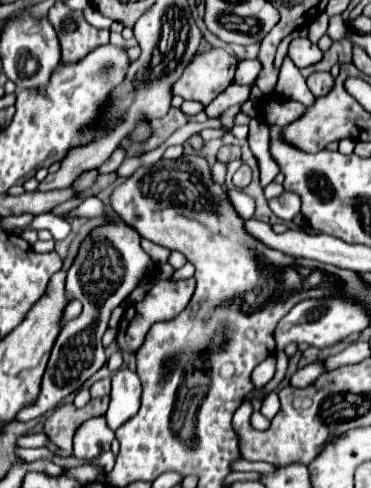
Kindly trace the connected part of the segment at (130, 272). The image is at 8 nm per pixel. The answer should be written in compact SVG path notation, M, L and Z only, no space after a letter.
M109 220L107 224L95 228L81 242L75 262L67 272L67 288L71 298L77 298L83 302L83 312L79 318L63 324L63 330L53 346L47 370L43 374L41 392L33 404L17 412L15 416L17 420L27 422L53 410L65 396L79 390L81 384L107 362L101 338L107 330L107 320L113 308L117 308L125 298L129 298L129 294L145 278L157 272L157 266L153 264L149 254L143 252L139 242L141 242L141 236L137 236L137 232L129 228L125 222L117 222L117 220Z

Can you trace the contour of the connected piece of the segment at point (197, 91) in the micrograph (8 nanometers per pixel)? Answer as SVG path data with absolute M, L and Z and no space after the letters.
M211 48L207 52L195 54L181 78L173 84L171 94L181 96L183 100L201 102L205 108L233 82L235 68L235 56L225 50Z

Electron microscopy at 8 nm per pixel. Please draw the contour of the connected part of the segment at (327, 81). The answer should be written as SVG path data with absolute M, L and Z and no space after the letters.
M315 72L307 78L307 86L315 98L321 98L333 88L333 76L329 72Z

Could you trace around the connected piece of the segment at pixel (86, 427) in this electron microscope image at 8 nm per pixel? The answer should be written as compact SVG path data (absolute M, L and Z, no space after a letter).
M103 416L87 420L85 424L81 424L81 428L75 434L75 450L77 450L77 454L82 454L82 456L77 456L75 452L73 452L73 456L77 460L93 460L101 452L111 448L113 438L115 436L107 428Z

